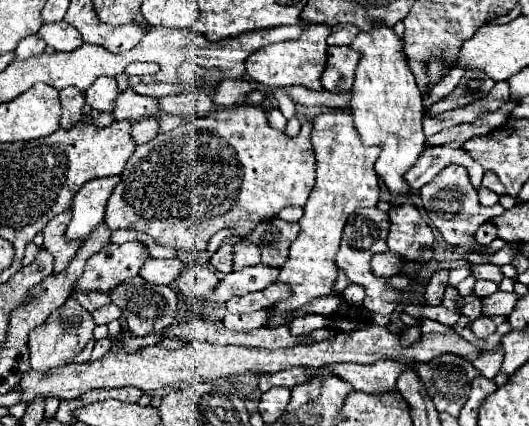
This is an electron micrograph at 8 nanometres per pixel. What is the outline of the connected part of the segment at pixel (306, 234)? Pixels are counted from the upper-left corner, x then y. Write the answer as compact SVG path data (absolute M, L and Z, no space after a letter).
M327 112L319 114L313 120L313 126L315 130L311 142L317 158L317 182L303 208L303 218L299 220L301 232L291 244L287 262L279 268L279 276L275 280L275 284L287 284L291 288L291 296L267 308L267 328L287 324L297 314L297 310L315 298L335 296L333 286L339 274L335 266L335 254L347 216L353 214L359 206L375 206L379 202L379 182L377 172L373 170L379 150L377 146L363 146L353 126L353 116L349 112Z

